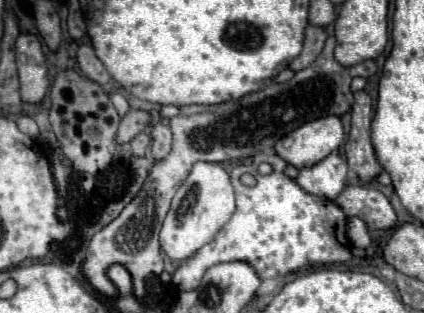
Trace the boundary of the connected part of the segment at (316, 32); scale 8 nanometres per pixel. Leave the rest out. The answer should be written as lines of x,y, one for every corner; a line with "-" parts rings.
308,26
308,28
306,28
304,50
302,50
302,54
300,54
298,58
292,60
290,68
292,68
292,70
308,68
308,66
318,58
318,54
322,52
324,42
326,42
326,30
320,28
320,26

